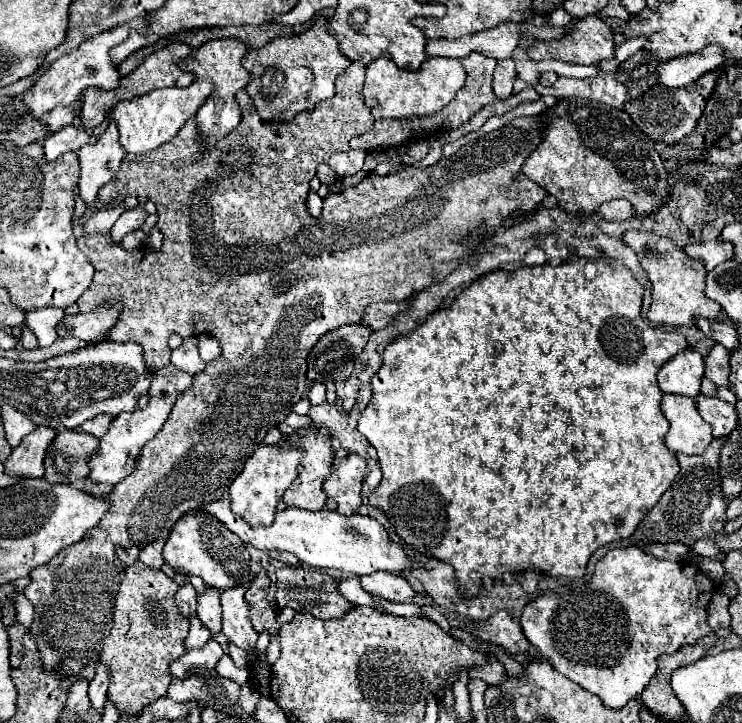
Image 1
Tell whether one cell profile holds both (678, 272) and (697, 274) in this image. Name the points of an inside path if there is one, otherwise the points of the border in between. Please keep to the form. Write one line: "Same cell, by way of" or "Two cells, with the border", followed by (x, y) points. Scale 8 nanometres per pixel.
Same cell, by way of (687, 274)

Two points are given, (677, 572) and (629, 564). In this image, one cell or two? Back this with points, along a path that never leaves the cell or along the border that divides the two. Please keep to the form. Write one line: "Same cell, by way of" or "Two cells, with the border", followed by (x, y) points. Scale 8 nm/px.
Same cell, by way of (654, 571)

